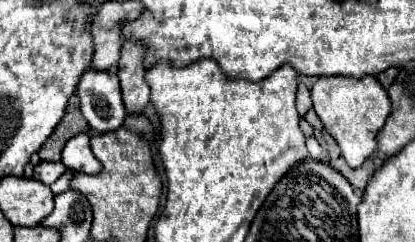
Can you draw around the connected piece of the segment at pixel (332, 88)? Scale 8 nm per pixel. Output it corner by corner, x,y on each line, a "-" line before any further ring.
320,77
312,87
312,103
324,129
336,139
350,167
360,167
376,151
376,133
390,113
390,99
376,77

